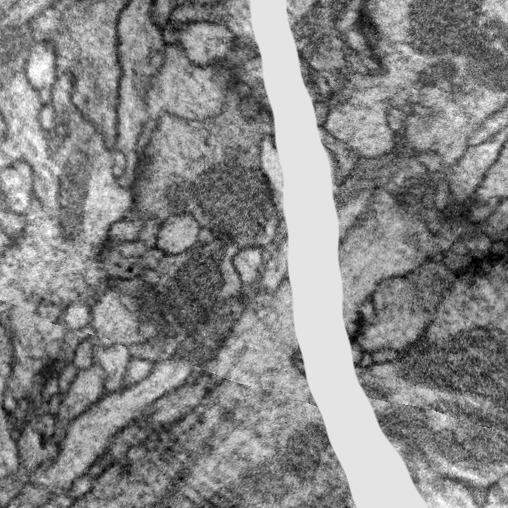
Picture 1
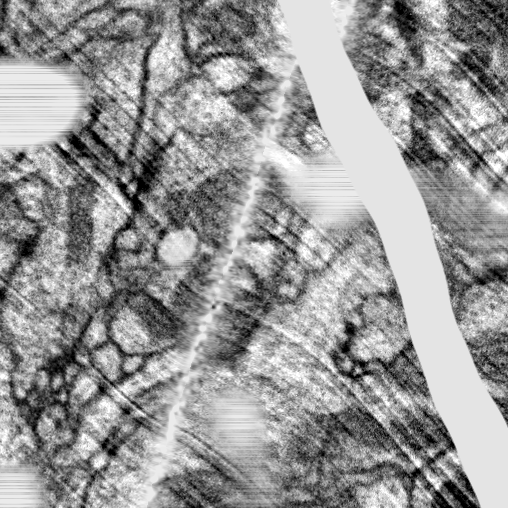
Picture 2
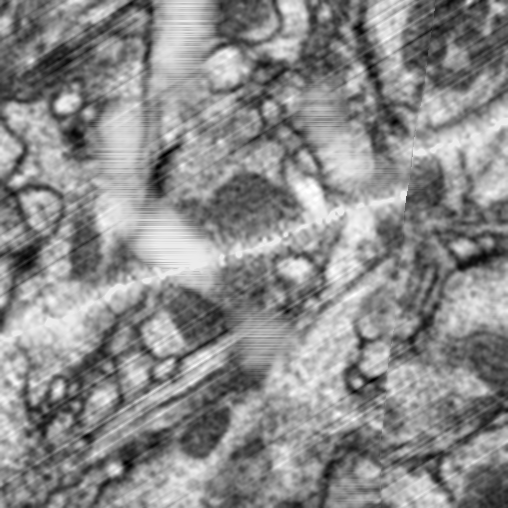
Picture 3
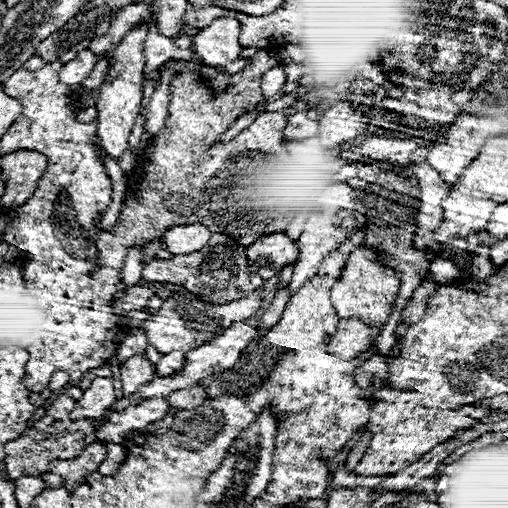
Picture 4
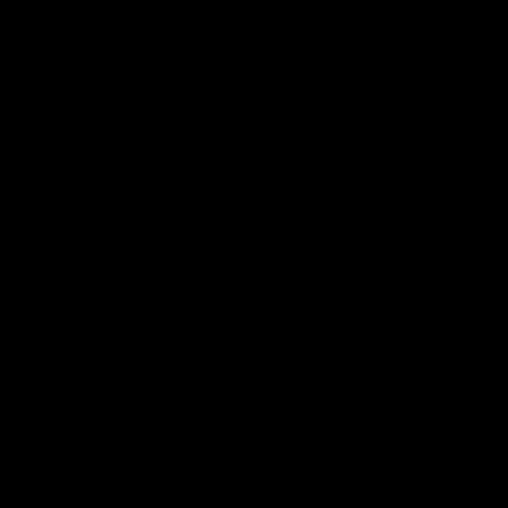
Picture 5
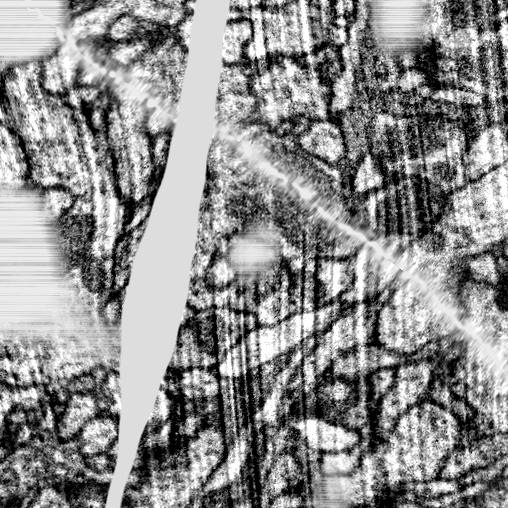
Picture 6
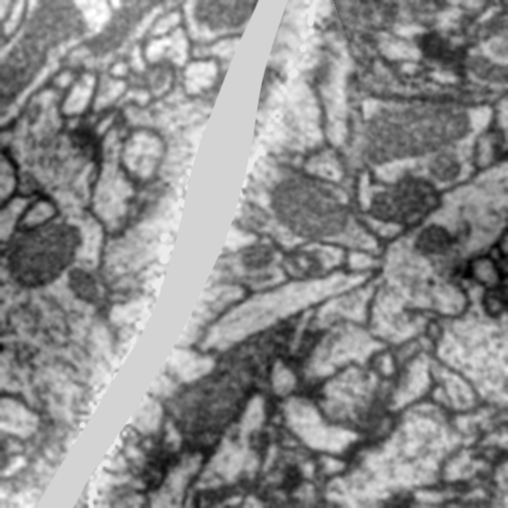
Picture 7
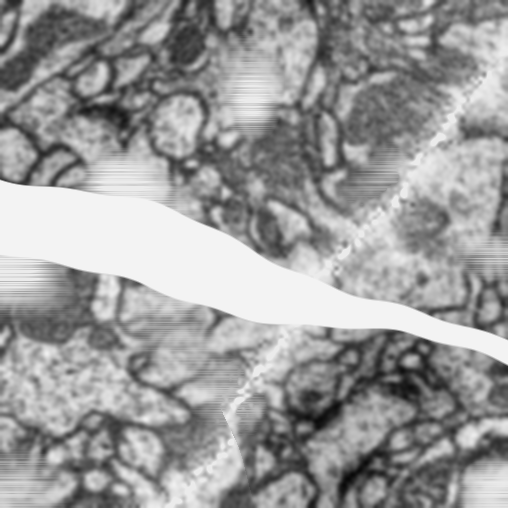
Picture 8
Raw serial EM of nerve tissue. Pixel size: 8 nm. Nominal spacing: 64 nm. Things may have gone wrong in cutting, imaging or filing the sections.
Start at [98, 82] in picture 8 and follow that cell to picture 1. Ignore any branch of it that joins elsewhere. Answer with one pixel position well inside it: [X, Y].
[40, 71]

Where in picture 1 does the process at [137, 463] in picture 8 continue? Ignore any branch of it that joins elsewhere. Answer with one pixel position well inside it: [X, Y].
[116, 360]

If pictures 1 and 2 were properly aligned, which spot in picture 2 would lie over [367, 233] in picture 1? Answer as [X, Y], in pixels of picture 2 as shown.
[343, 246]

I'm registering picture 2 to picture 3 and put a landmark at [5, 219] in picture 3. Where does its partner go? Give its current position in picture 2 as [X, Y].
[4, 210]

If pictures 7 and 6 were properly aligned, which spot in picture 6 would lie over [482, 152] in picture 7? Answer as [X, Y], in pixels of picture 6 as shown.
[479, 157]

